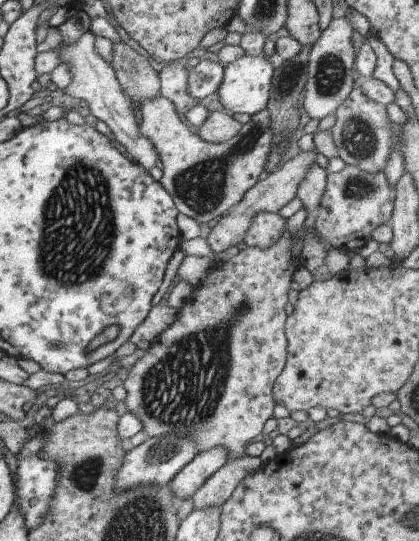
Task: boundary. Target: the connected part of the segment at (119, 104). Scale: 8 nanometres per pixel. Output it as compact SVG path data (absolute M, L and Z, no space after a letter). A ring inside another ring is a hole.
M57 27L46 30L46 38L37 46L38 52L55 51L60 48L58 58L60 63L68 66L68 72L72 77L70 84L62 89L62 94L83 100L88 105L94 118L102 121L110 129L112 137L126 152L136 161L142 169L149 171L150 168L158 165L158 154L155 147L147 137L141 135L138 120L134 116L133 102L129 96L120 89L111 64L108 64L100 54L96 54L94 47L98 40L92 33L83 33L76 42L62 46L62 36Z

